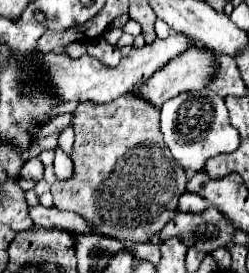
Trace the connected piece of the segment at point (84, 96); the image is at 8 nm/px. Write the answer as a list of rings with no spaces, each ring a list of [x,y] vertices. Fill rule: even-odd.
[[[171,33],[167,39],[155,39],[151,45],[133,47],[127,57],[121,59],[117,67],[107,67],[91,55],[83,55],[79,59],[71,59],[67,55],[55,53],[39,53],[39,59],[31,59],[31,67],[43,67],[49,73],[49,83],[53,85],[53,93],[63,101],[95,101],[109,103],[127,91],[139,89],[155,71],[163,69],[171,59],[179,57],[187,49],[191,49],[195,41],[187,35]]]

